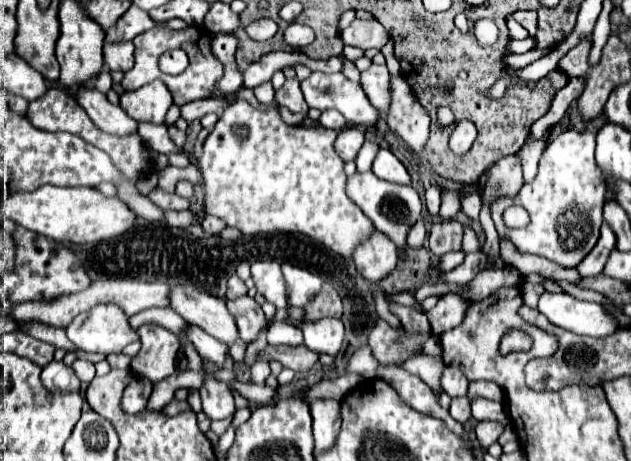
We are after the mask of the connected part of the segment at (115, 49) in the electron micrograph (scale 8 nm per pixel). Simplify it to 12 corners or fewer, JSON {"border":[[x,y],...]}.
{"border":[[105,42],[109,70],[133,68],[133,42]]}

